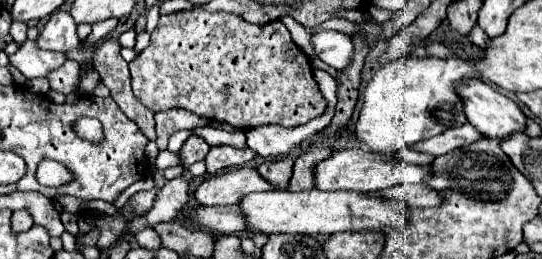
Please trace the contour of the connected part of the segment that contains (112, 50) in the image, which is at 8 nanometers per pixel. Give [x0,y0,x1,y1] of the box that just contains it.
[94,40,156,140]

